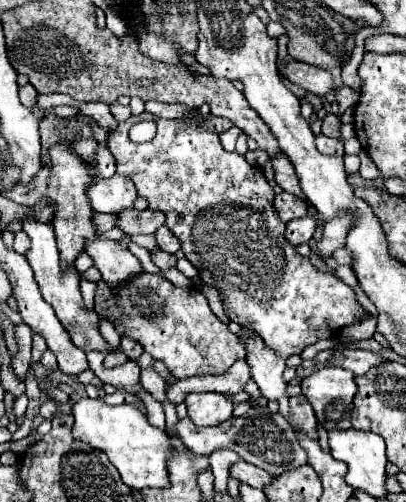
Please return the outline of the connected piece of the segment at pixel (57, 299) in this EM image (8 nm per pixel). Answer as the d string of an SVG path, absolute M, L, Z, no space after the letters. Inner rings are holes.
M28 213L24 219L22 219L22 231L30 237L30 249L26 253L26 259L34 271L34 279L36 283L40 285L40 291L42 291L42 297L54 307L56 311L56 317L60 319L60 323L68 329L70 333L70 339L76 347L84 349L84 351L92 351L92 349L98 349L98 351L110 351L108 343L102 339L102 335L98 333L98 313L94 311L88 311L82 303L82 295L80 295L80 279L78 279L78 271L76 269L62 269L60 267L60 253L58 253L58 247L56 247L56 237L54 237L54 231L52 231L52 223L40 223L36 217L32 217L32 213Z

